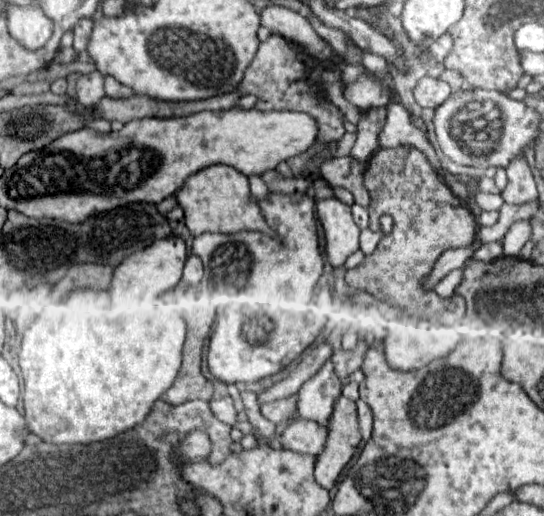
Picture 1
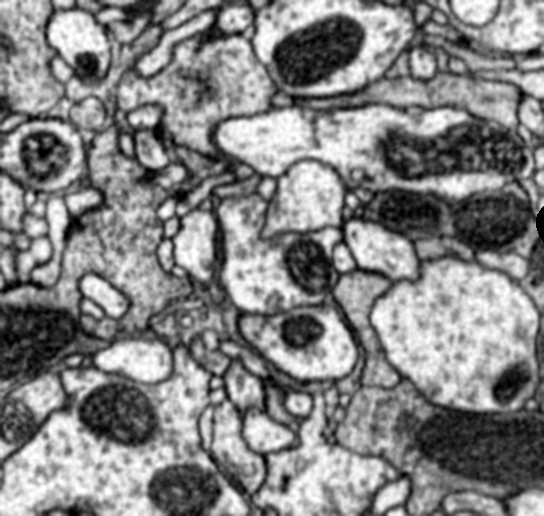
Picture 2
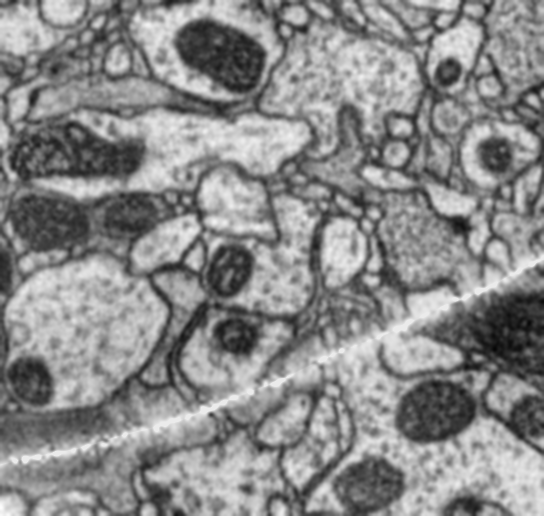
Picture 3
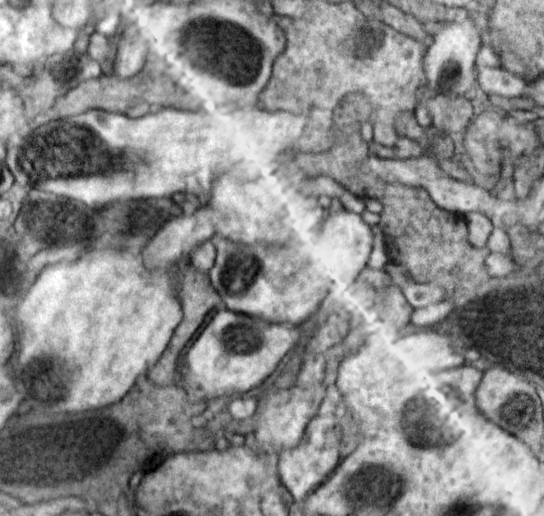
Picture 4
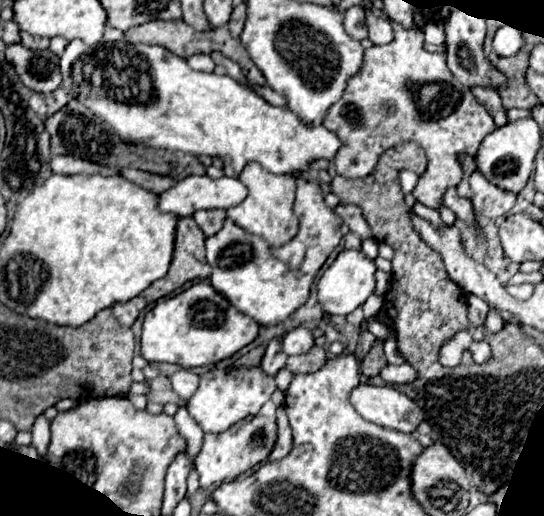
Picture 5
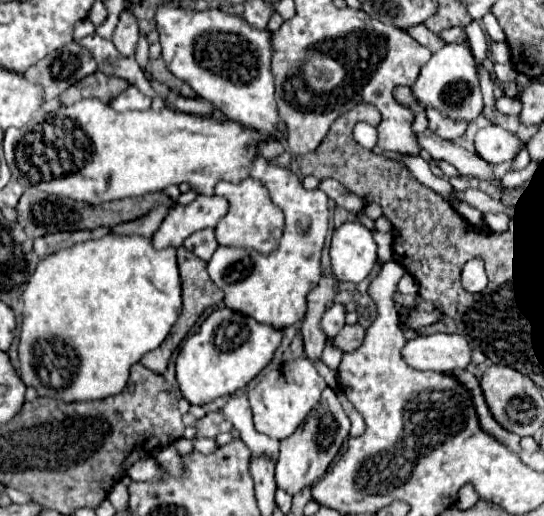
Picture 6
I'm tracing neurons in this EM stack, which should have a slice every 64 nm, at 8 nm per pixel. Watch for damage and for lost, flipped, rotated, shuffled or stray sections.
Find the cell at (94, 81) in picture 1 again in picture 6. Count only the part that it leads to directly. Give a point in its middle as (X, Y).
(126, 36)

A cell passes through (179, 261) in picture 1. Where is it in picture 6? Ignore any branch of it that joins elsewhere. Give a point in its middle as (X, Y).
(184, 221)

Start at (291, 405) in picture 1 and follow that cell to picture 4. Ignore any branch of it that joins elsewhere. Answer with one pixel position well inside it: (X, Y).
(242, 409)

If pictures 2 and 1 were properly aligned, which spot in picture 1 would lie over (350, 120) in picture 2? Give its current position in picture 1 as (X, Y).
(170, 130)

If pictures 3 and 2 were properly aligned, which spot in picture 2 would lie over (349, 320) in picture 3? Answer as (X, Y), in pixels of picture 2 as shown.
(189, 317)

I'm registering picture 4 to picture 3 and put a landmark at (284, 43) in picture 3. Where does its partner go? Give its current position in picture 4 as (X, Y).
(285, 36)

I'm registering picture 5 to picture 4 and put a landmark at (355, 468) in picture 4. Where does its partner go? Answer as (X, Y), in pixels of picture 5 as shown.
(268, 478)

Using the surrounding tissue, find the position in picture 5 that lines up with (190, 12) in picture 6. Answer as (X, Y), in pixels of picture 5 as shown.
(289, 0)

